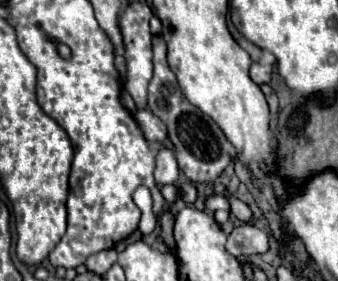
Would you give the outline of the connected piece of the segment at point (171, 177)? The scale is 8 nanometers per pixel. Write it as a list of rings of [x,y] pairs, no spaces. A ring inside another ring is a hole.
[[[162,148],[156,156],[154,178],[158,184],[174,184],[178,180],[178,164],[172,148]]]

